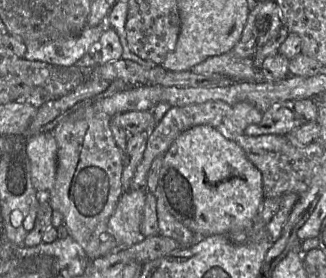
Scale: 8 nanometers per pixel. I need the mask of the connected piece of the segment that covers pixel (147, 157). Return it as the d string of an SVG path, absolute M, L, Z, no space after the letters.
M220 100L184 106L172 106L162 120L150 131L143 158L137 166L130 190L147 190L147 175L153 160L159 155L164 154L180 134L199 125L209 125L222 129L223 118L230 112L231 108L230 104Z

